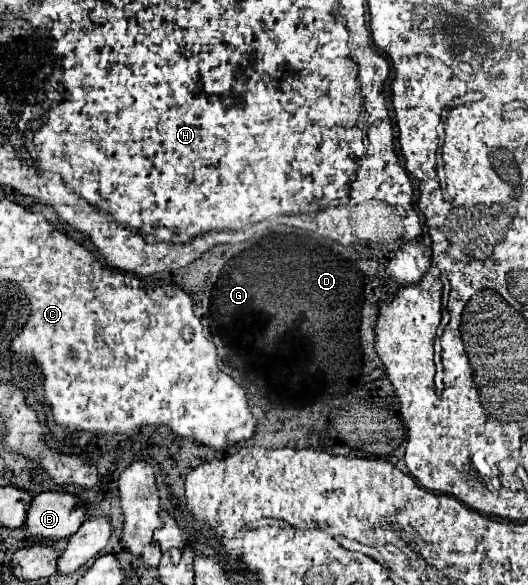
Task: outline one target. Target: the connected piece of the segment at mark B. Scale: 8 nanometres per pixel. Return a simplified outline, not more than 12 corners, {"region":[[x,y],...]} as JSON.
{"region":[[42,492],[26,510],[34,542],[72,536],[84,508],[72,494]]}

